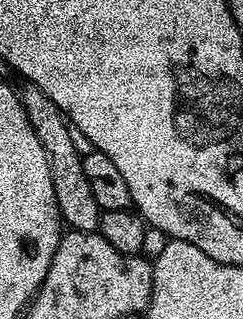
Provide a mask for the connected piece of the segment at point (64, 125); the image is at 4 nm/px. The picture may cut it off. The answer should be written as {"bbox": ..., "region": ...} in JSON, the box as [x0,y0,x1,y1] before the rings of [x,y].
{"bbox":[18,84,101,233],"region":[[[30,84],[24,87],[24,90],[18,91],[19,99],[25,108],[25,116],[29,116],[29,124],[33,124],[37,140],[41,140],[41,148],[45,148],[45,156],[49,160],[49,176],[53,179],[53,196],[57,196],[60,219],[77,232],[96,233],[101,211],[96,198],[93,197],[93,191],[89,188],[89,180],[85,177],[83,155],[79,154],[77,147],[73,145],[73,127],[63,110],[57,108],[57,104],[53,104],[53,100],[49,100],[49,96],[41,92],[41,88]]]}

